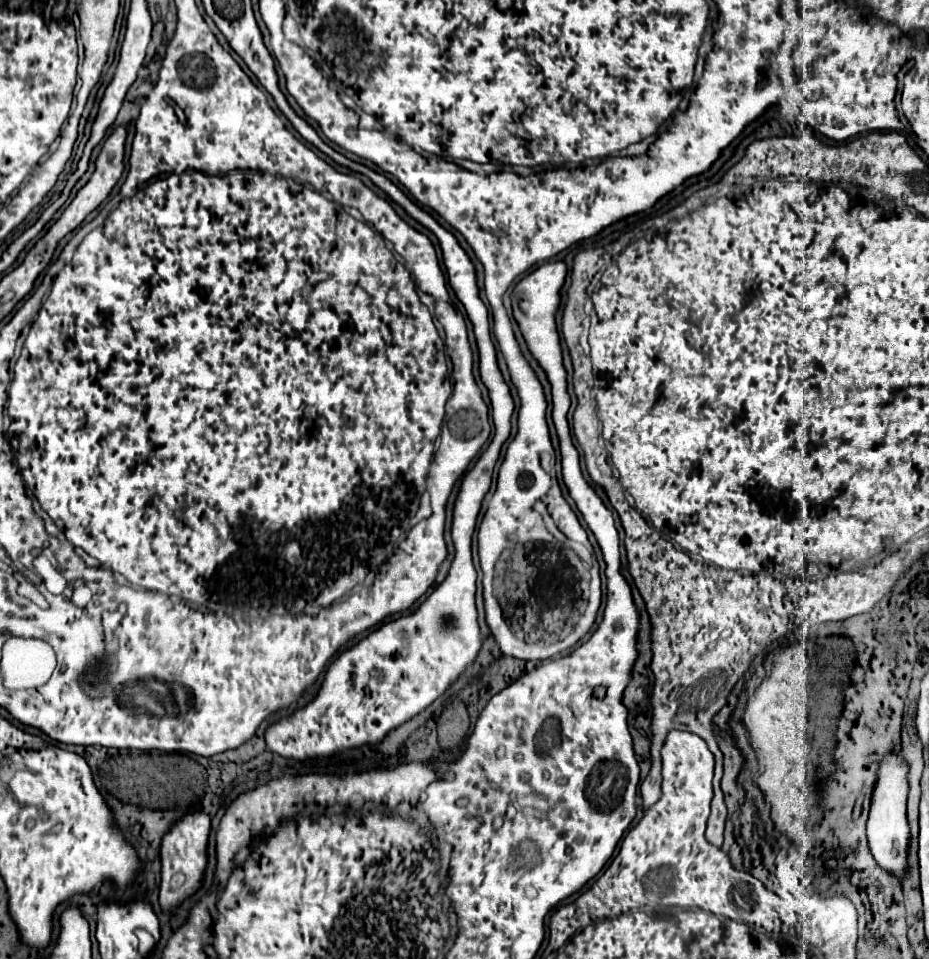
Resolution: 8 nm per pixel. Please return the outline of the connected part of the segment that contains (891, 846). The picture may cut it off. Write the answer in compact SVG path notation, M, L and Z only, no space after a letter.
M889 753L883 757L879 767L877 785L873 791L873 803L867 823L867 839L871 853L875 861L887 869L891 875L895 875L899 881L905 879L909 869L909 823L905 815L905 803L907 803L907 765L903 763L903 757L897 753Z

